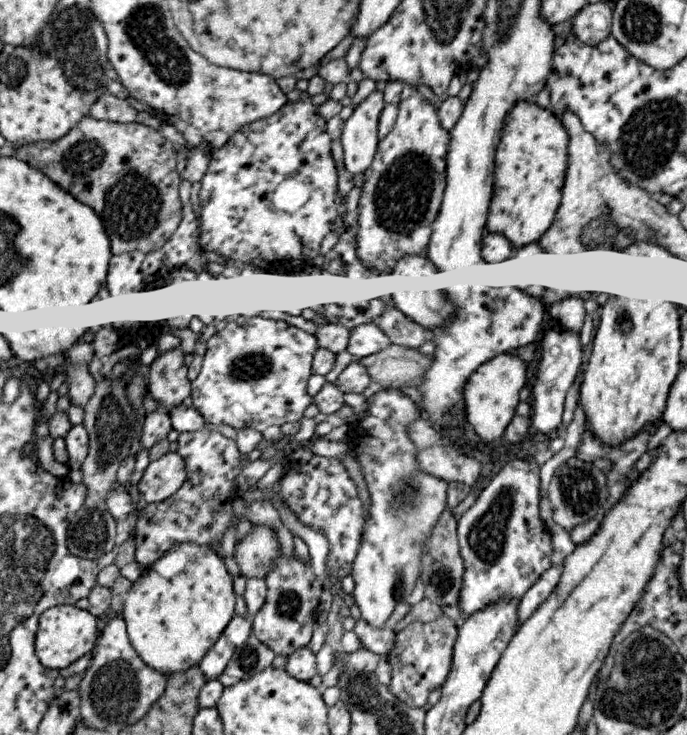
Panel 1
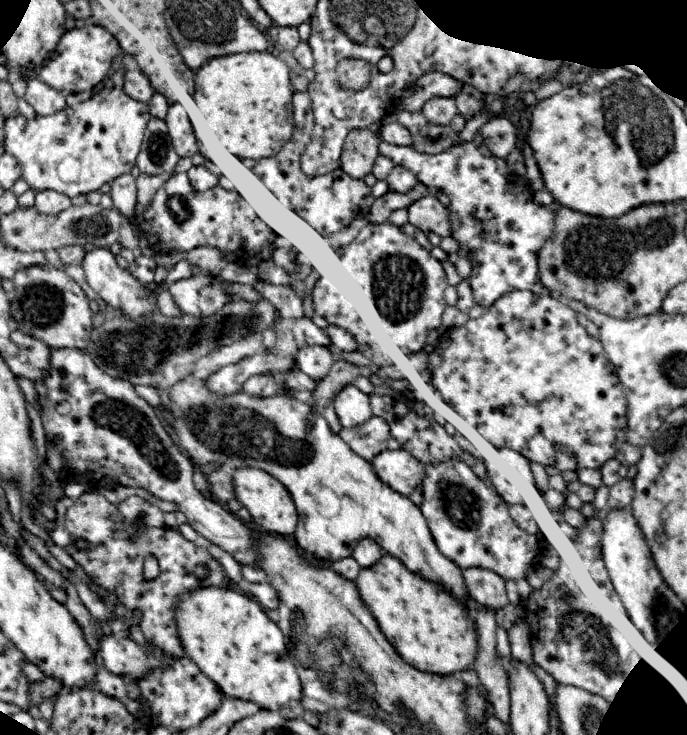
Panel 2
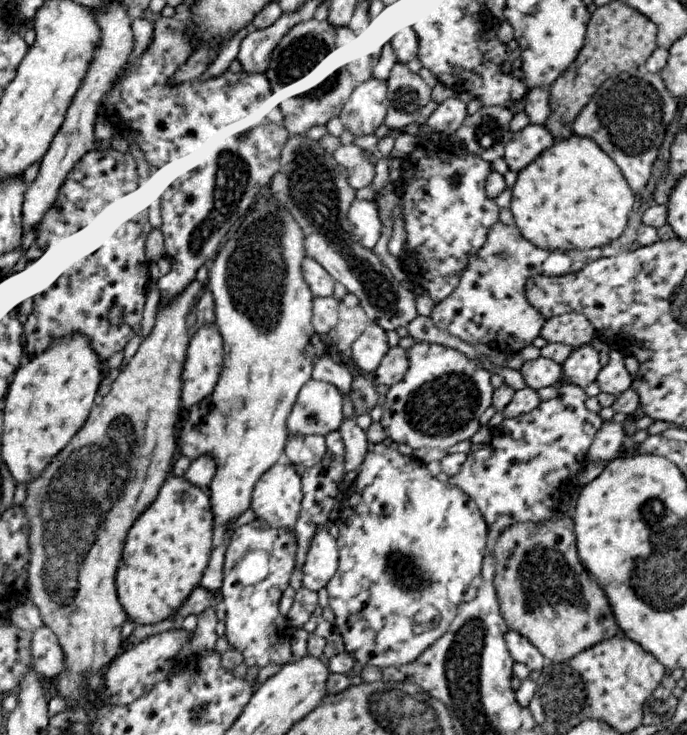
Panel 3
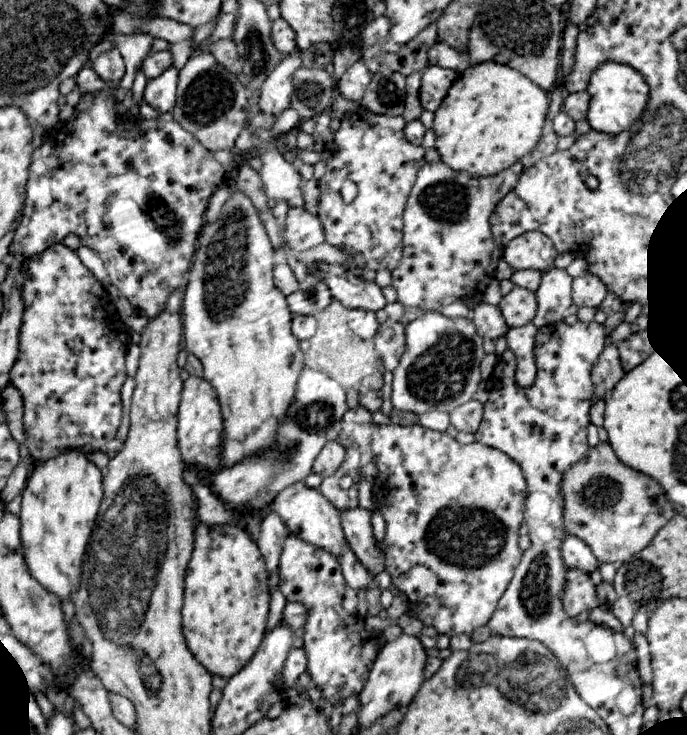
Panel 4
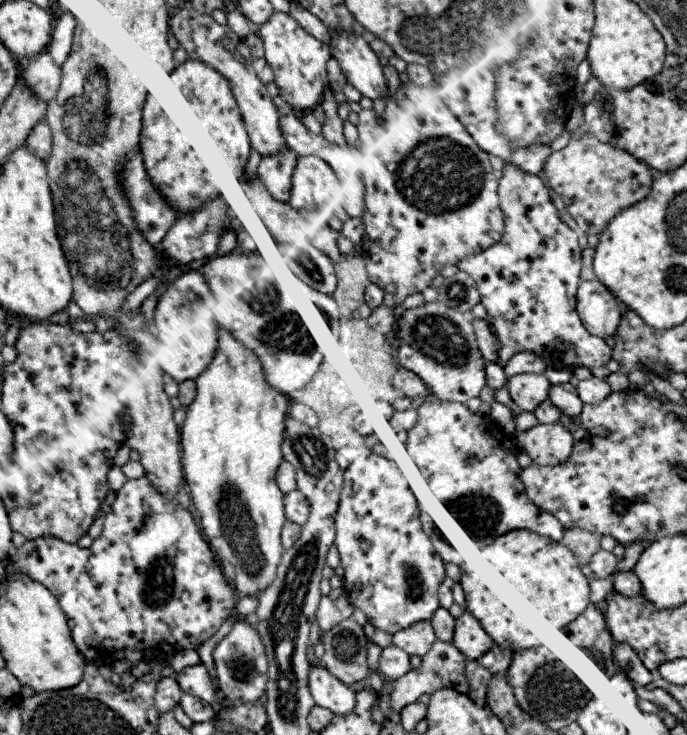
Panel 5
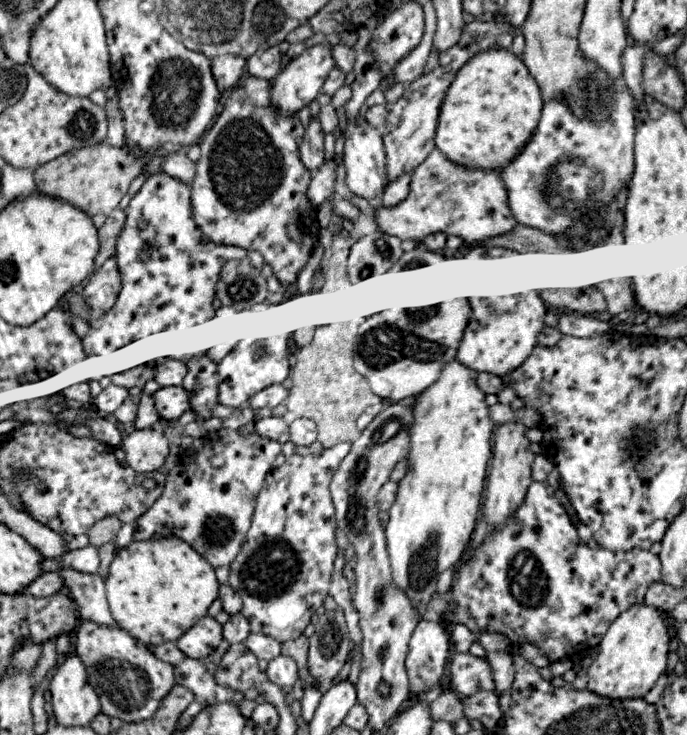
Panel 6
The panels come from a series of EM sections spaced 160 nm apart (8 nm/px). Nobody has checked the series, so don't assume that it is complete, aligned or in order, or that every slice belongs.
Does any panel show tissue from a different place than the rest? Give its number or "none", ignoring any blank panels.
none

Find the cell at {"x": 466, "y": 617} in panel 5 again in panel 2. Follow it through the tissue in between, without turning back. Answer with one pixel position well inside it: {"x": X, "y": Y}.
{"x": 185, "y": 142}

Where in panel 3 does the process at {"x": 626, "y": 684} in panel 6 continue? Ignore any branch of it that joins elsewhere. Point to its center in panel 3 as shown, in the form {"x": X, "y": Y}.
{"x": 32, "y": 109}

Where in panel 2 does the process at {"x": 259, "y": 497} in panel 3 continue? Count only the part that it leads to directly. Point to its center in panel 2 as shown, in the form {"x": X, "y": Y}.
{"x": 400, "y": 471}

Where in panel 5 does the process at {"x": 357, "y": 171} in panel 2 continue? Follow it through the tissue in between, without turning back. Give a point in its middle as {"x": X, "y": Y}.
{"x": 549, "y": 443}

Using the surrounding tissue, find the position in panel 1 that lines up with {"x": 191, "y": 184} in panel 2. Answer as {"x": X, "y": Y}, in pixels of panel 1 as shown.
{"x": 253, "y": 601}

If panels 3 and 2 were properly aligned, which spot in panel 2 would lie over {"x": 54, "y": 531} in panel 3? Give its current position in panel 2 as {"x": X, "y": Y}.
{"x": 370, "y": 711}

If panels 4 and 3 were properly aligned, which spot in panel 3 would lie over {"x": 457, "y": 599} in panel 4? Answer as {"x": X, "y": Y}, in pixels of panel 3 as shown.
{"x": 383, "y": 634}

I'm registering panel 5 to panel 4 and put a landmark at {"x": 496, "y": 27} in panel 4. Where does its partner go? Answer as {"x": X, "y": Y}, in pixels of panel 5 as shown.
{"x": 539, "y": 686}

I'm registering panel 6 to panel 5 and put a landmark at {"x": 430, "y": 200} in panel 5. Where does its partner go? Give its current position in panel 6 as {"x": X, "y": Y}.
{"x": 257, "y": 193}

